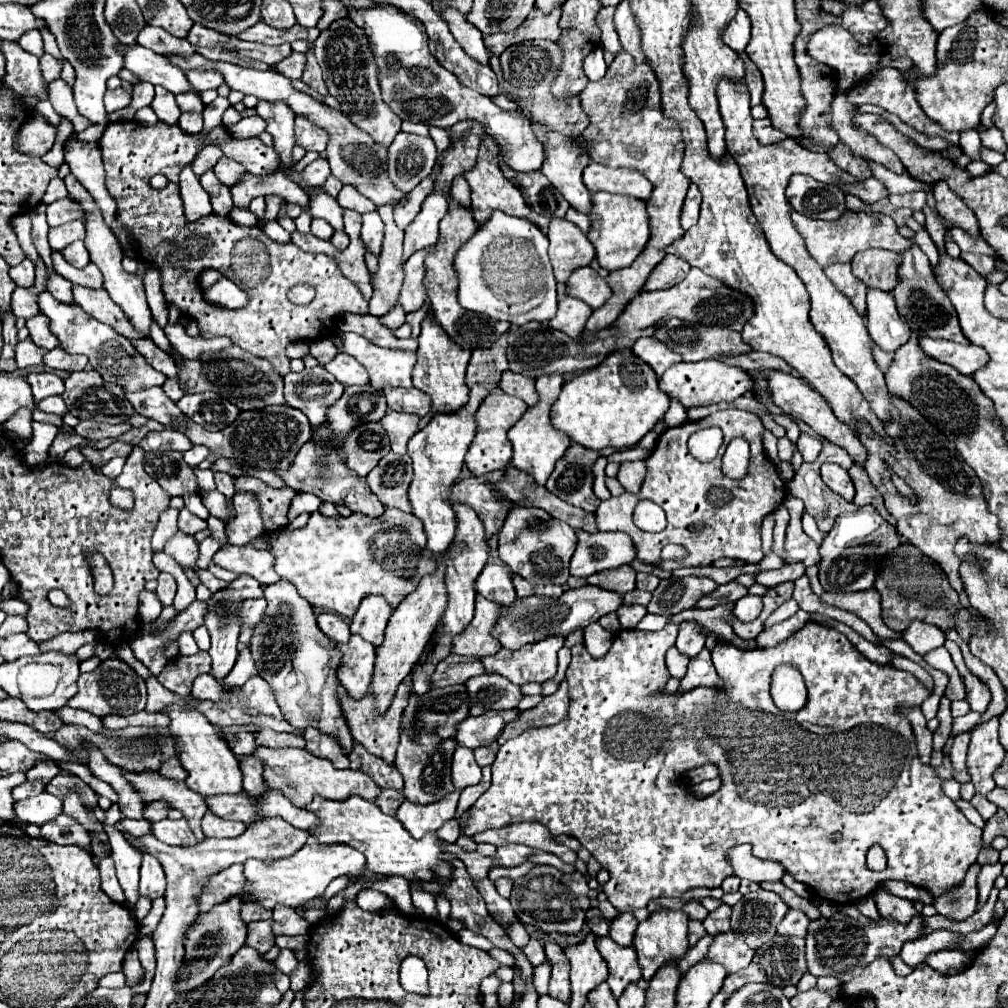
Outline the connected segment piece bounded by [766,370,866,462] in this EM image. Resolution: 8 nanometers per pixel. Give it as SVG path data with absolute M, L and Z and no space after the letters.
M778 370L766 372L766 382L768 382L768 388L770 388L770 394L772 394L774 404L776 404L784 414L788 414L788 416L794 418L794 420L806 422L806 424L808 424L814 432L818 432L822 438L826 438L826 440L830 440L830 442L834 442L834 444L846 448L848 454L850 454L854 460L860 460L860 462L866 460L866 448L862 446L862 442L858 440L858 436L856 436L846 424L842 424L842 422L834 416L832 408L828 406L828 402L824 400L824 396L822 396L820 392L816 392L812 386L808 386L802 378L796 378L796 376L792 376L792 374L778 372Z

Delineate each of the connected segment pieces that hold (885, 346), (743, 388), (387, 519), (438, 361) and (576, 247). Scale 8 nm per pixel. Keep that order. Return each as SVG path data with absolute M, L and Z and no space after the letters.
M878 288L868 290L866 326L870 338L886 352L898 350L910 338L910 326L898 314L892 294Z
M700 360L700 362L678 362L670 366L660 378L660 390L670 398L682 402L684 408L708 406L716 402L734 402L744 392L752 390L752 378L734 366L728 366L718 360Z
M386 508L378 518L366 518L366 514L352 514L348 518L332 520L322 514L312 514L304 528L278 530L278 538L268 542L270 554L274 554L274 570L280 578L290 580L300 596L304 596L314 608L332 610L344 618L352 618L362 602L370 594L382 594L392 608L410 594L422 576L434 572L436 560L426 558L426 534L422 522L414 514L406 514L398 508Z
M430 312L422 322L422 332L418 336L418 362L416 362L414 372L412 372L414 386L432 396L432 412L420 418L420 422L418 422L420 430L432 420L434 414L458 412L468 402L470 392L468 392L468 386L466 386L466 380L464 380L468 360L470 360L470 350L458 348L446 336L446 332L434 322L434 316Z
M554 218L546 236L550 240L548 256L554 268L554 276L560 284L564 284L576 268L588 266L596 256L590 240L566 218Z

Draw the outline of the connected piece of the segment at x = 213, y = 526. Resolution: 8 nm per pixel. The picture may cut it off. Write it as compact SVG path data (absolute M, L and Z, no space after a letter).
M208 518L208 530L210 530L210 538L218 540L220 546L228 546L228 538L226 538L226 526L222 520L218 518Z

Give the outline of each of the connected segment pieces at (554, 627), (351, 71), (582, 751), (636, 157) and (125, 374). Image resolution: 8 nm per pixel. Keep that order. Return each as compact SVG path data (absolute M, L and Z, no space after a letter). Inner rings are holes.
M596 586L566 590L560 598L540 598L540 596L518 598L502 612L492 634L502 642L504 648L518 650L524 644L540 642L542 638L548 638L548 636L568 636L578 628L586 628L590 622L596 622L600 616L618 610L620 604L622 604L620 594L614 594Z
M340 18L320 32L314 54L318 64L322 66L330 94L342 104L342 112L352 118L356 126L368 132L376 142L380 142L382 146L390 146L394 136L400 132L402 120L390 110L390 106L386 106L386 102L382 102L382 92L378 86L378 66L374 62L374 52L368 46L370 44L366 34L362 34L362 28L358 28L350 18ZM360 114L368 116L368 120L356 120Z
M808 622L800 632L790 636L790 640L786 640L786 642L774 646L774 648L768 648L768 650L762 650L762 648L740 650L740 648L734 648L732 644L718 642L716 648L712 650L712 662L714 662L714 668L718 672L718 676L726 684L722 690L718 690L718 688L698 688L698 690L686 692L682 696L678 696L678 694L662 696L664 684L670 678L665 662L666 652L672 645L675 645L678 630L677 624L672 623L666 624L658 632L644 632L644 630L636 630L636 628L620 630L614 636L614 642L612 642L608 654L604 658L598 658L598 660L592 658L584 646L574 646L572 648L572 662L570 662L570 666L566 670L566 680L568 680L568 686L570 686L570 712L568 712L568 716L562 722L554 724L554 726L540 726L540 728L526 730L520 736L510 738L508 742L504 742L500 746L500 750L496 754L496 760L492 764L492 786L468 810L470 818L466 822L464 834L466 836L474 836L476 832L484 832L488 828L502 828L502 826L508 826L508 824L514 824L514 822L530 820L530 822L544 824L554 836L560 836L560 834L574 836L600 862L600 866L604 866L610 872L610 880L604 884L604 892L606 892L608 900L614 906L618 906L620 912L634 912L634 910L646 908L650 900L656 900L656 898L662 898L662 896L666 896L666 898L682 898L682 894L686 894L688 890L692 890L696 886L706 886L706 888L720 886L722 880L732 874L732 866L728 864L724 852L730 846L744 844L744 842L752 844L752 854L756 858L776 860L776 862L784 864L784 868L794 876L794 880L810 886L820 898L826 898L826 900L832 900L832 902L840 902L840 904L856 902L856 900L872 894L884 880L904 880L904 882L910 882L914 886L930 890L932 896L940 896L940 894L948 892L952 886L962 882L968 866L972 866L976 862L978 852L982 850L982 828L970 824L966 820L966 816L960 812L960 808L944 794L944 790L942 790L942 782L944 780L936 774L936 770L930 764L922 764L920 758L918 758L912 724L900 712L900 708L916 708L916 706L920 706L932 694L926 686L922 686L922 682L918 682L918 678L914 678L910 672L898 670L894 666L880 666L880 664L870 662L866 656L862 656L848 642L848 638L842 632L838 632L838 630L830 628L830 626ZM782 664L796 666L802 672L802 678L804 678L804 682L808 686L808 704L802 710L798 710L796 714L780 712L774 706L772 698L770 698L770 678L772 678L774 670L778 666L782 666ZM634 710L662 710L662 714L670 714L670 718L674 718L674 722L680 728L686 730L684 738L676 738L674 742L670 742L670 748L666 750L662 768L660 768L660 772L658 772L658 776L654 780L648 780L648 772L646 772L650 768L650 762L646 766L646 762L642 762L642 758L614 758L614 754L610 754L610 750L606 750L606 726L610 726L610 722L614 722L614 718L618 718L618 714L634 714ZM730 718L732 720L740 720L740 724L738 724L740 726L740 730L738 730L740 734L738 736L730 734L730 730L734 732L736 726L728 728L728 736L718 736L718 734L712 736L710 734L710 730L718 724L718 720L730 720ZM708 762L718 764L720 778L722 778L722 788L718 792L714 792L712 796L698 798L692 792L688 792L690 788L686 784L686 772L692 770L692 766L698 768L698 766L704 766ZM834 832L842 834L840 842L832 842L832 834ZM876 842L884 848L884 852L888 856L888 868L882 870L882 872L868 870L866 858L864 858L866 850L872 844L876 844Z
M620 52L608 66L608 72L602 80L586 84L586 88L580 92L580 100L584 112L590 116L590 126L584 130L584 138L590 140L592 160L612 168L636 168L654 184L654 194L646 200L650 242L630 266L614 270L606 276L606 282L612 288L612 298L602 308L594 310L588 318L582 334L582 338L588 338L618 320L628 302L642 292L650 272L666 256L666 246L682 238L684 230L680 226L680 212L690 180L680 170L684 158L682 128L672 118L664 116L660 104L660 82L648 62L636 64L630 54Z
M50 292L38 294L38 306L44 316L50 318L50 330L60 340L60 346L68 354L84 354L90 360L90 366L106 378L106 382L114 382L124 386L124 390L138 390L146 386L162 386L166 382L166 376L158 370L154 370L136 350L130 346L128 338L122 338L118 332L114 332L104 322L98 322L96 318L90 318L78 304L64 304L58 302Z

